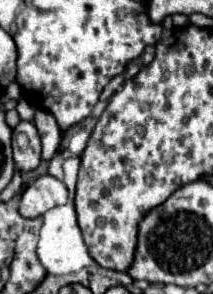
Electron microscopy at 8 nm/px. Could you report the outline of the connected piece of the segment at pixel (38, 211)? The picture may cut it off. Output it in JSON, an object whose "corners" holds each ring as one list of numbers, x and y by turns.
{"corners":[[51,174,39,176,23,194,19,204,19,214,23,218,43,216,47,210,67,202,67,188,61,180]]}

